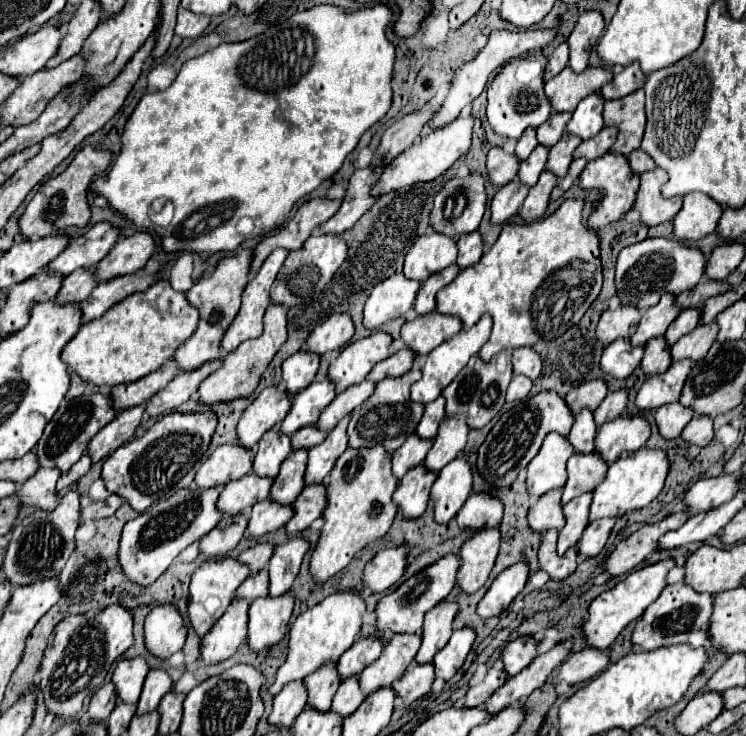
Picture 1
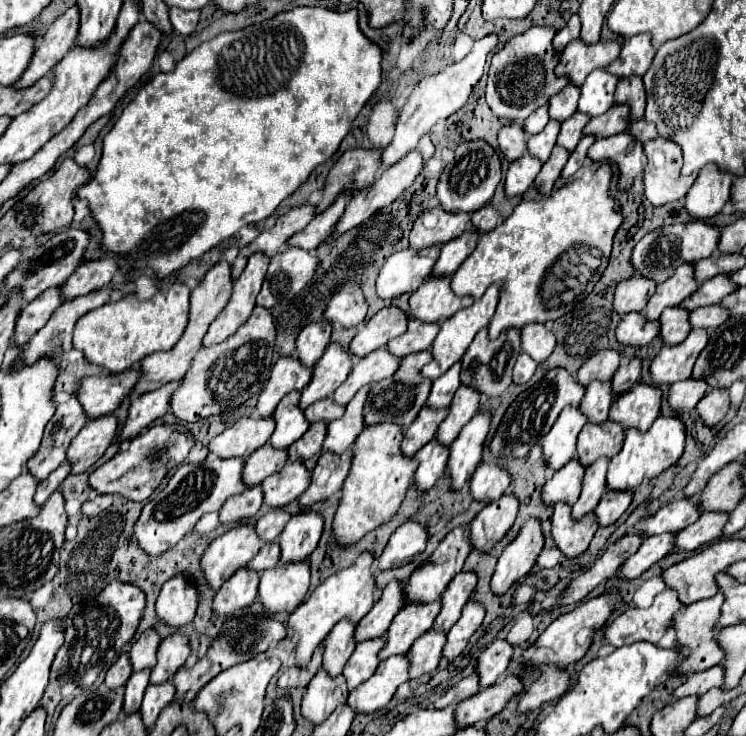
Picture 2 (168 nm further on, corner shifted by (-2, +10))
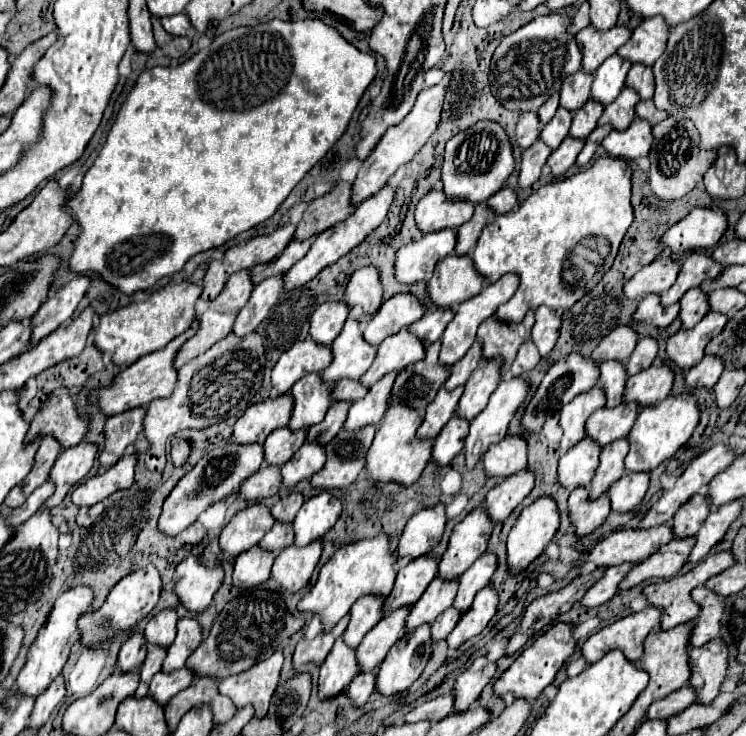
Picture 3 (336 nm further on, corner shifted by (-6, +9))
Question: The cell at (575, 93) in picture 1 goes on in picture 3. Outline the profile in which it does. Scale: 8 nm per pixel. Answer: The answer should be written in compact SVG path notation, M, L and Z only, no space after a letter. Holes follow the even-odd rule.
M592 26L580 30L576 34L576 40L582 52L582 70L586 74L594 74L596 68L606 58L616 54L616 50L628 42L630 34L632 32L624 26L614 26L612 30L606 30L606 32L598 32Z

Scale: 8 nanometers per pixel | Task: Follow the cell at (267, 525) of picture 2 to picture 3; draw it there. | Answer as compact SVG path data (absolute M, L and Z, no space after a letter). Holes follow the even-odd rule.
M292 492L292 494L280 498L280 500L272 506L270 512L272 512L272 516L274 516L276 522L292 522L294 516L296 516L296 512L302 508L302 504L304 504L302 494Z

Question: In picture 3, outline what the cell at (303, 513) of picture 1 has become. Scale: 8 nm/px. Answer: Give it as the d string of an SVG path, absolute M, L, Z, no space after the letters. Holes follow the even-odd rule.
M366 426L356 434L340 430L326 446L326 464L310 478L310 484L320 490L336 490L350 486L364 468L364 452L372 444L374 426Z

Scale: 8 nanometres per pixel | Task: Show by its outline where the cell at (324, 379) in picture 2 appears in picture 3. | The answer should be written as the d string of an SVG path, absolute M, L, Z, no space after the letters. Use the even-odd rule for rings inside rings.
M352 318L346 320L340 336L332 342L332 362L324 370L324 382L340 382L344 378L358 380L372 364L376 348L364 342L360 324Z

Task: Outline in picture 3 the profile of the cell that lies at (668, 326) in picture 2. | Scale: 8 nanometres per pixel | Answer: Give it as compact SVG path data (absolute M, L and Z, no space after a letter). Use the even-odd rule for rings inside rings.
M698 288L698 290L688 290L688 294L684 294L680 298L680 322L682 322L682 330L690 330L692 326L696 326L700 322L700 318L706 316L708 312L708 296Z

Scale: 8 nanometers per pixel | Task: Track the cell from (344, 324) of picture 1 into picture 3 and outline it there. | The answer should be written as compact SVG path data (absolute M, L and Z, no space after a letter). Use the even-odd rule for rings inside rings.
M372 268L356 270L346 286L344 302L350 308L360 306L364 314L374 314L382 302L382 286L380 286L380 278L376 270Z

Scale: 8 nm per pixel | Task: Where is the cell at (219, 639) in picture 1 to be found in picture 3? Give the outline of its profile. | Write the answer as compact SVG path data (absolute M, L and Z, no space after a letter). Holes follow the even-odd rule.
M254 546L252 550L246 550L234 562L232 586L246 590L266 582L270 578L272 562L274 562L274 554L264 554L264 550L260 550L258 546Z

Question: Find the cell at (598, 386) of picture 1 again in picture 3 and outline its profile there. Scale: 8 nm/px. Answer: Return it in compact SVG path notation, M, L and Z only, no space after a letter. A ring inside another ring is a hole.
M620 326L620 330L612 330L612 334L602 338L602 342L596 346L590 358L598 366L608 360L626 362L636 344L638 344L636 332L630 326Z

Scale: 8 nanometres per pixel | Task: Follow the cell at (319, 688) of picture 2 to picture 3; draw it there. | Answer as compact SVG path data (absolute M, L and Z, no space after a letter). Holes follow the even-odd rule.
M342 638L336 640L336 646L330 650L326 660L320 666L320 678L318 678L318 698L328 700L336 698L340 692L346 690L348 682L358 674L356 656L354 650L348 650L342 644Z

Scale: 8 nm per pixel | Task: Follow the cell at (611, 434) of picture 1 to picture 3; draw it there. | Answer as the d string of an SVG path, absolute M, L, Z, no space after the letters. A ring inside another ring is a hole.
M650 366L648 370L642 370L636 376L630 376L626 382L624 402L636 402L640 408L654 406L654 402L660 402L670 396L672 390L674 372L664 366Z

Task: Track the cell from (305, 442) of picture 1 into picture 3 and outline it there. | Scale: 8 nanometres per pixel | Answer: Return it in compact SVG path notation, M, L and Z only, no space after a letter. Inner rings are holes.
M338 382L330 394L332 404L336 402L356 402L360 398L364 398L368 392L368 388L360 386L360 382Z

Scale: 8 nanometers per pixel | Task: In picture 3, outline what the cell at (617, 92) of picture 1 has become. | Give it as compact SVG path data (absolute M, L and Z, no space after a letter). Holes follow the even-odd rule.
M650 18L632 32L632 38L618 50L618 56L632 64L652 66L666 48L668 32L670 28L664 26L662 18Z

